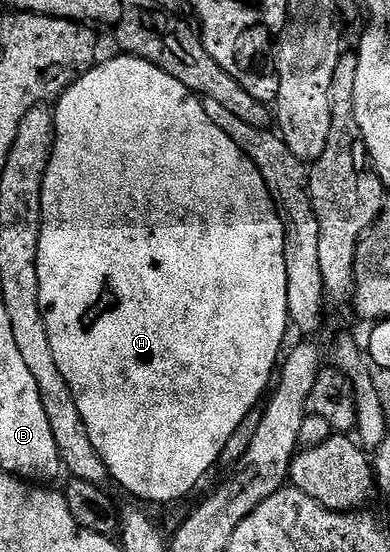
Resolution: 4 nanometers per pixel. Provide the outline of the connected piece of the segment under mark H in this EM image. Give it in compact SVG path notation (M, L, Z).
M119 54L119 59L110 59L107 63L99 62L91 67L88 73L81 75L71 87L57 100L54 111L54 149L50 152L50 164L42 186L42 228L40 229L40 249L38 250L38 280L40 281L40 309L42 320L48 329L48 345L52 345L52 357L56 357L56 369L64 377L72 397L76 401L76 409L80 409L80 417L88 429L88 437L96 449L96 453L104 461L111 480L115 479L124 490L138 499L147 499L150 503L170 503L173 499L182 499L222 458L224 444L228 437L250 411L255 410L263 402L268 388L276 375L276 368L283 354L282 342L286 339L286 327L291 326L288 313L288 269L284 265L284 225L278 216L274 198L270 195L268 185L256 169L256 165L208 113L204 113L202 99L194 92L180 85L176 77L168 77L164 69L152 65L148 61L138 59L134 55Z

